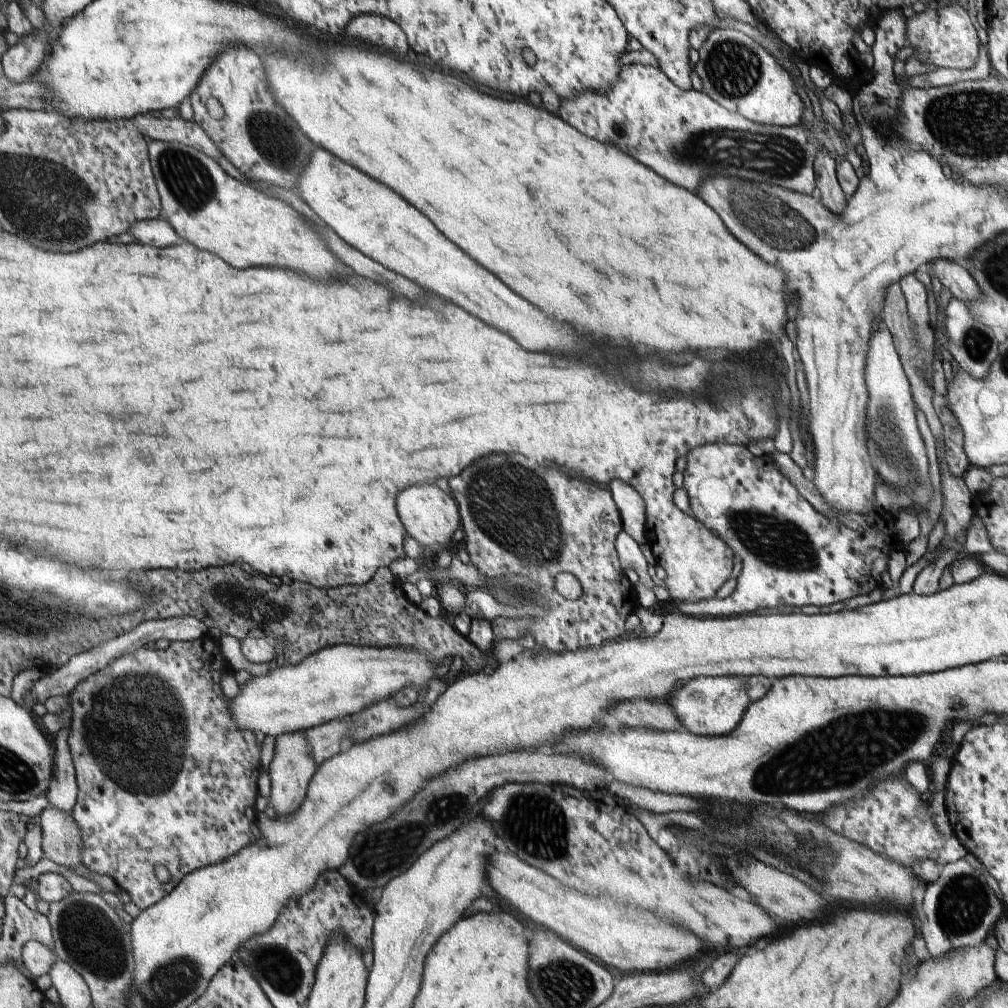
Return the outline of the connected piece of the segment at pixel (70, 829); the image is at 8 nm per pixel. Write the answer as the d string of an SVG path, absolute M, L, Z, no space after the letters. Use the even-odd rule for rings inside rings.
M49 805L40 816L44 856L70 869L84 866L82 831L72 813Z

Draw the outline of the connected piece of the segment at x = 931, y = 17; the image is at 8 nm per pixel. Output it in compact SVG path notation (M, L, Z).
M950 1L946 4L928 4L929 10L917 13L912 18L906 18L907 31L906 42L909 48L916 46L924 52L928 52L928 58L932 64L967 71L976 66L980 56L982 44L978 40L978 32L972 24L972 18L968 15L964 4Z

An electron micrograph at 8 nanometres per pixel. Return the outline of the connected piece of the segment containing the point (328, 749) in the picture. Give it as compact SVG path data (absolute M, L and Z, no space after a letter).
M348 720L332 721L317 727L312 727L302 734L307 738L311 746L311 753L316 764L320 766L325 760L331 759L340 753L342 738L349 736Z

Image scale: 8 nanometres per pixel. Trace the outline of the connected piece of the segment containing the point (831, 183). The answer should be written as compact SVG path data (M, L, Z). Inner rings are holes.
M820 151L813 162L815 174L815 187L820 192L822 204L833 212L840 214L845 208L847 198L840 188L840 183L836 174L837 161L835 161L827 151Z

